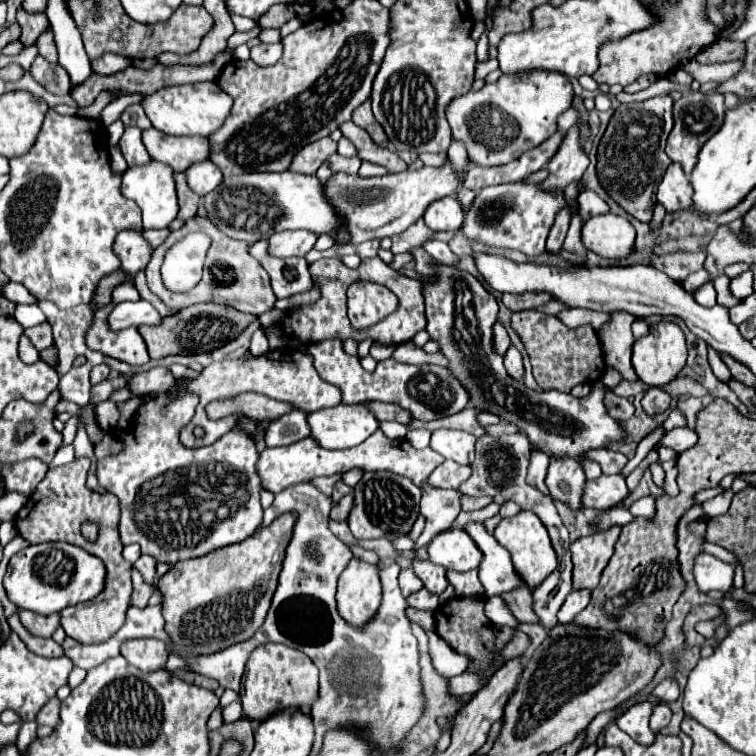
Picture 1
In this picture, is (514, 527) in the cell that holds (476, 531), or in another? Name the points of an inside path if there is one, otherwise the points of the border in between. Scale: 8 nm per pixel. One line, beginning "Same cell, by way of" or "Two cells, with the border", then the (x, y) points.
Two cells, with the border (493, 534), (496, 541), (510, 553), (514, 569), (517, 570), (518, 575), (522, 576), (526, 586)

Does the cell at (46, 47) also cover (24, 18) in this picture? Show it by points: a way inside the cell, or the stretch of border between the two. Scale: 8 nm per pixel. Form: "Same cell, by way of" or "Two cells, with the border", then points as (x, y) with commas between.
Two cells, with the border (36, 44), (36, 41), (38, 40), (38, 37), (42, 34), (42, 31), (48, 28)

